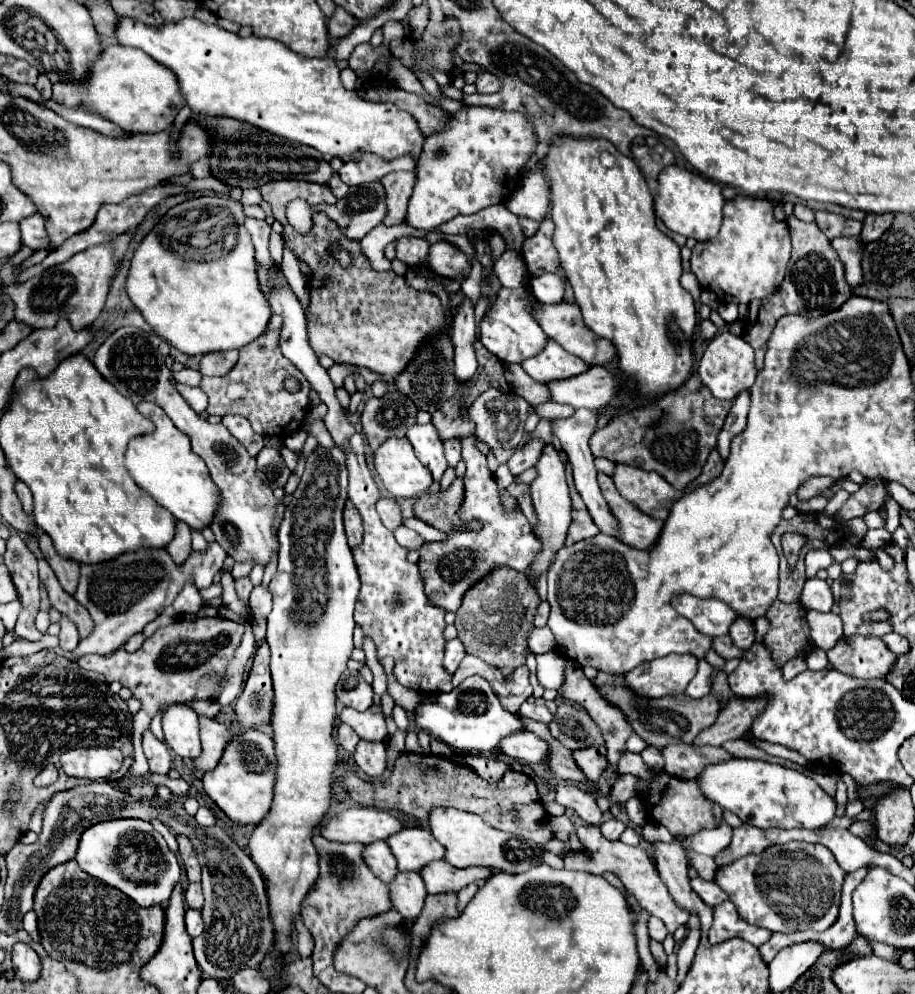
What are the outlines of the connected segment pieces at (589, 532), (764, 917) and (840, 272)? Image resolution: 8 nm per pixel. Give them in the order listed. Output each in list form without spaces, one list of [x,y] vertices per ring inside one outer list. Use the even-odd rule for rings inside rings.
[[[567,468],[567,482],[569,482],[571,500],[573,500],[573,522],[571,522],[569,532],[567,532],[567,544],[575,544],[575,542],[579,542],[579,540],[597,536],[597,534],[599,534],[599,528],[593,524],[593,518],[589,516],[589,512],[587,512],[587,508],[585,508],[581,496],[575,492],[571,468]]]
[[[789,844],[767,848],[761,856],[743,856],[735,860],[731,866],[719,868],[715,874],[715,882],[729,892],[729,900],[737,906],[739,916],[755,926],[767,928],[771,932],[795,932],[795,930],[827,930],[833,920],[837,920],[837,908],[841,904],[841,886],[843,886],[845,872],[837,864],[835,856],[829,848],[821,844]]]
[[[795,216],[787,218],[789,230],[791,230],[791,240],[793,240],[793,256],[787,264],[787,276],[777,292],[765,300],[755,300],[749,304],[749,316],[747,316],[747,326],[743,330],[745,342],[755,350],[755,364],[757,370],[763,368],[763,354],[767,348],[767,340],[773,332],[775,322],[781,316],[787,314],[799,314],[805,318],[819,318],[825,316],[841,304],[845,304],[851,298],[851,286],[845,280],[845,270],[843,264],[831,246],[831,242],[825,238],[825,234],[817,228],[817,224],[805,224],[797,220]]]

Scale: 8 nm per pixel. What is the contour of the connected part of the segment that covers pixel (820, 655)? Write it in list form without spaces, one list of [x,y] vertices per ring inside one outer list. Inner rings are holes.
[[[814,647],[809,652],[809,656],[807,656],[807,666],[809,666],[809,670],[823,670],[827,664],[829,664],[829,660],[827,660],[825,651]]]

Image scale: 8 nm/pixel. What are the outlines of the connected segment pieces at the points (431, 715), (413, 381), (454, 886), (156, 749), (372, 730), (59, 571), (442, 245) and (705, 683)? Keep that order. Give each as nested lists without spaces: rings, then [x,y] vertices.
[[[469,676],[459,684],[459,688],[451,690],[449,694],[437,692],[431,696],[423,696],[415,714],[417,724],[423,730],[449,744],[451,748],[459,748],[461,752],[493,752],[499,748],[503,738],[527,730],[517,714],[511,714],[501,706],[497,696],[489,688],[489,682],[481,676]]]
[[[439,334],[433,340],[429,340],[427,344],[423,344],[417,358],[411,362],[411,366],[401,376],[395,378],[395,386],[405,396],[409,396],[415,404],[421,404],[423,410],[431,412],[433,426],[437,428],[441,440],[447,440],[453,436],[465,438],[465,436],[473,434],[475,426],[469,424],[469,416],[467,416],[469,404],[489,388],[497,388],[497,390],[507,388],[503,362],[497,360],[497,356],[493,356],[481,342],[475,342],[475,348],[477,348],[477,354],[483,354],[483,364],[479,366],[481,368],[479,376],[477,376],[477,380],[471,382],[471,386],[457,384],[457,380],[453,378],[453,346],[451,346],[449,334]]]
[[[437,860],[429,864],[429,868],[421,870],[429,894],[445,894],[445,892],[459,892],[461,888],[469,886],[475,880],[487,880],[493,874],[491,868],[475,866],[475,868],[453,868],[445,860]]]
[[[151,730],[143,734],[143,752],[149,760],[151,774],[167,774],[171,770],[173,758],[171,758],[169,748],[161,740],[157,740]]]
[[[373,704],[365,712],[353,712],[351,708],[343,708],[339,714],[339,720],[349,724],[361,740],[367,742],[383,742],[387,738],[387,728],[385,728],[385,714],[381,706]]]
[[[39,532],[39,548],[41,548],[45,560],[49,562],[49,566],[53,568],[57,580],[61,582],[63,590],[73,596],[75,590],[77,590],[77,582],[79,582],[79,564],[73,562],[73,560],[61,558],[61,556],[55,552],[53,542],[51,542],[51,538],[49,538],[45,532]]]
[[[437,242],[429,246],[425,266],[429,272],[445,278],[467,278],[471,268],[465,254],[447,242]]]
[[[699,660],[699,672],[695,674],[695,678],[689,682],[685,694],[689,694],[691,698],[703,698],[705,694],[711,692],[711,664],[707,664],[707,660]]]

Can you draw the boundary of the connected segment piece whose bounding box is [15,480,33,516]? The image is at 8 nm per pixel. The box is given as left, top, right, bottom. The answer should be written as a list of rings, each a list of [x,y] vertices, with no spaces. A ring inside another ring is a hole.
[[[17,480],[17,484],[15,484],[15,492],[17,492],[17,496],[19,496],[19,500],[21,500],[21,504],[23,504],[25,512],[31,516],[31,510],[33,510],[33,502],[31,502],[31,490],[29,490],[29,486],[27,486],[25,482]]]

